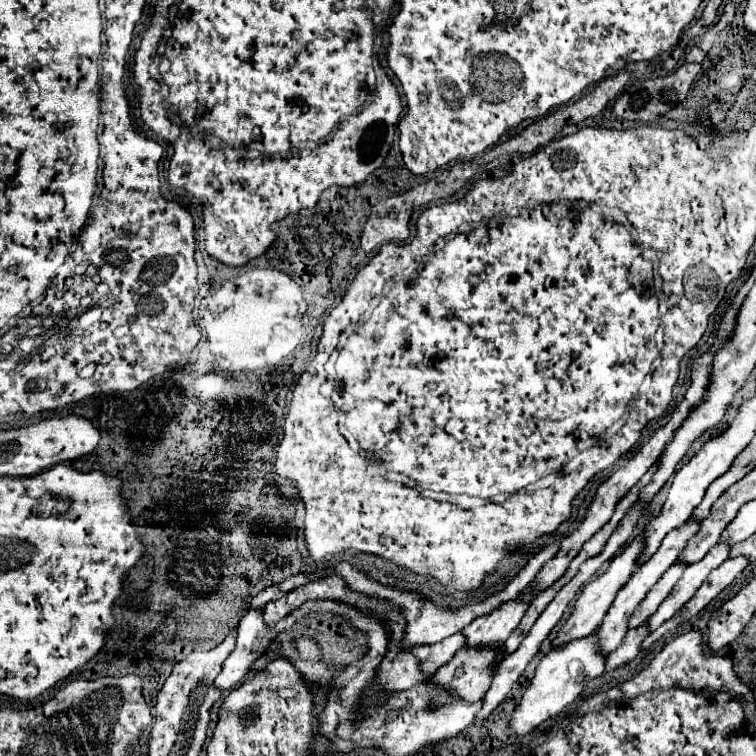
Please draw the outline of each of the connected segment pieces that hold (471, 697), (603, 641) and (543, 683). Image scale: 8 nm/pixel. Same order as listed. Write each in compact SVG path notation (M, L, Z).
M501 647L493 649L459 649L453 659L437 669L437 673L429 679L433 687L447 689L451 695L475 703L483 699L485 691L489 689L491 675L493 675L493 661Z
M687 521L687 525L681 525L679 529L673 529L671 533L667 533L667 537L663 539L663 545L659 545L657 553L651 555L651 559L639 567L639 573L635 573L635 577L631 577L631 581L627 581L627 585L623 585L623 589L619 589L615 601L611 603L611 609L609 609L607 617L603 617L603 625L599 625L599 629L593 633L599 639L599 651L601 653L609 655L611 651L615 651L621 645L621 641L627 635L627 623L629 623L631 613L641 603L641 599L647 595L647 591L661 579L661 575L675 563L677 555L681 553L681 549L687 543L687 539L693 537L697 531L699 531L699 521Z
M583 637L579 641L571 641L569 645L563 645L563 649L549 651L537 665L533 679L527 683L521 701L517 703L509 723L507 733L509 735L527 735L533 729L537 729L543 721L549 717L561 713L567 705L571 705L585 689L585 685L597 677L601 677L605 671L605 657L597 651L597 639Z

